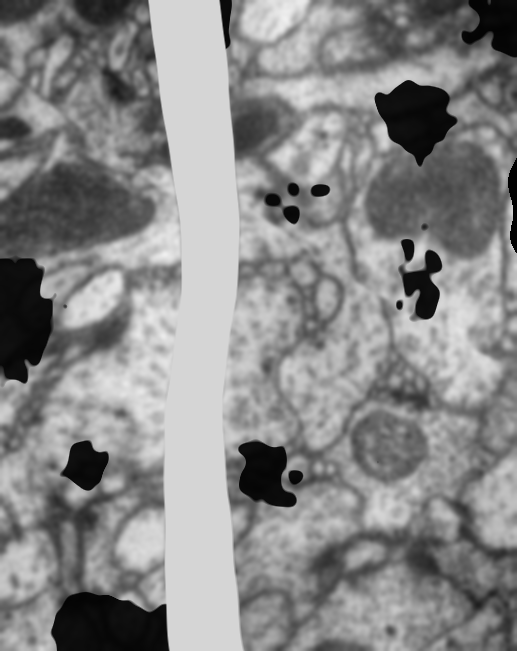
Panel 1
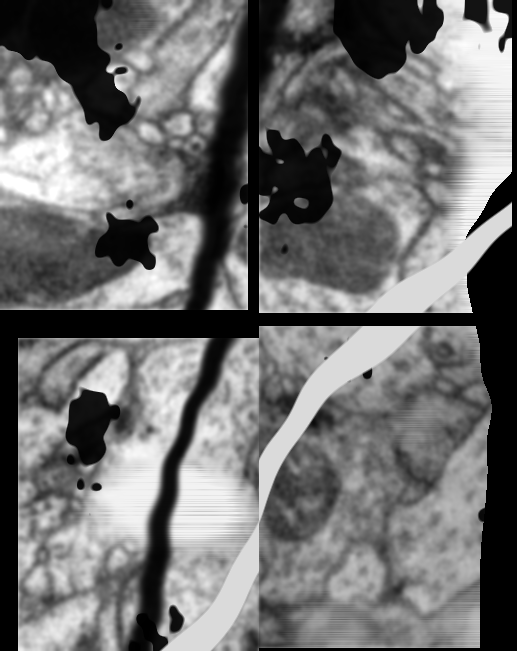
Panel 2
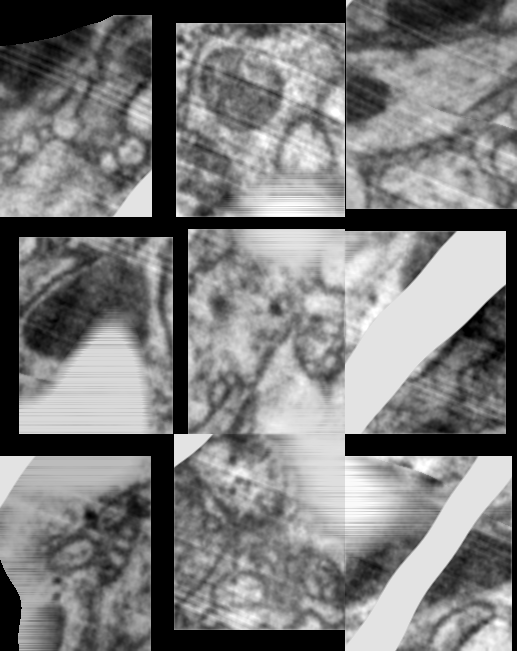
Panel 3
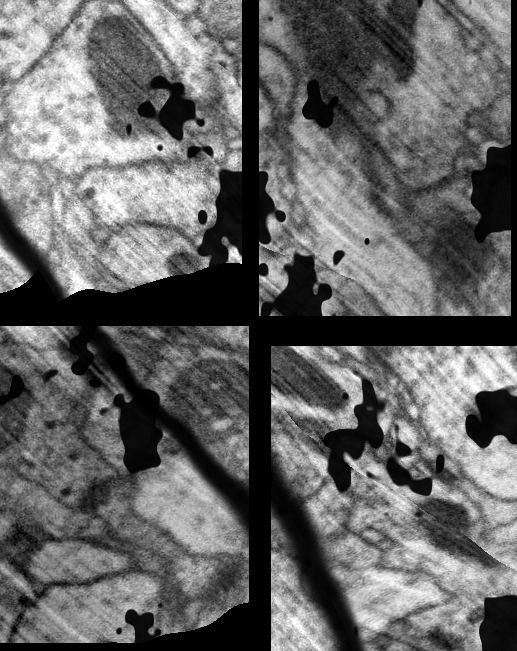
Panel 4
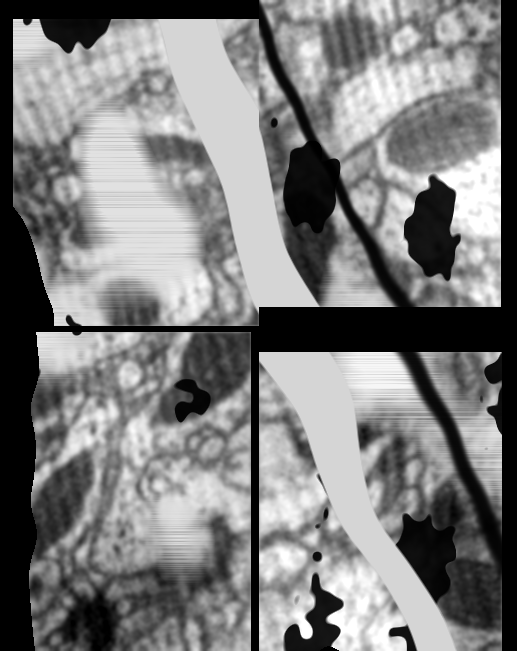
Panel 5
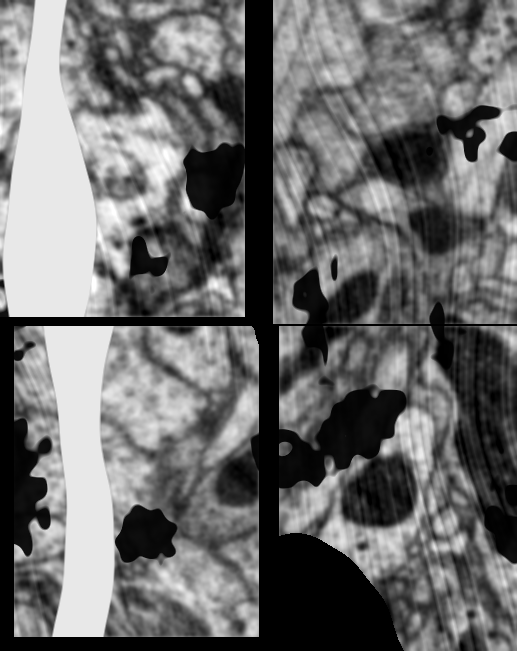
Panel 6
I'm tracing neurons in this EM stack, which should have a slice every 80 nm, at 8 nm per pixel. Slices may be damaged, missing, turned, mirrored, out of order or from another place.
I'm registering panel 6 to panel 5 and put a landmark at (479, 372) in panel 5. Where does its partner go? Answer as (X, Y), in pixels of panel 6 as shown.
(189, 610)

